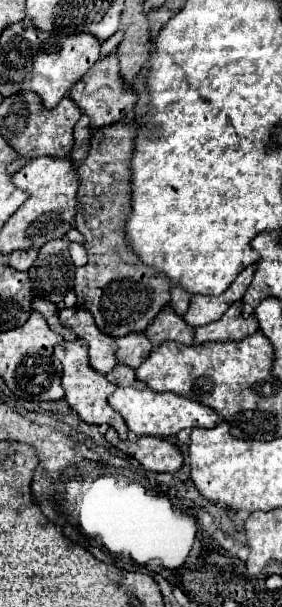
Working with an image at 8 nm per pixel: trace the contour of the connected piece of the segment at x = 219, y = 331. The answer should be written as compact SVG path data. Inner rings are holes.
M236 302L226 310L226 314L220 320L198 326L194 332L194 344L242 340L242 338L258 332L258 320L254 316L242 318L240 310L242 310L242 302ZM236 310L238 310L238 314L236 314Z

